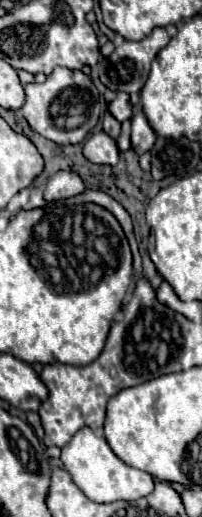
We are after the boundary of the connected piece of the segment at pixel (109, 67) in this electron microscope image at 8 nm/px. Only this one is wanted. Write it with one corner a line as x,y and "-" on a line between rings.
163,27
153,29
143,41
123,41
109,57
99,63
99,79
111,91
139,93
147,81
151,61
169,43

